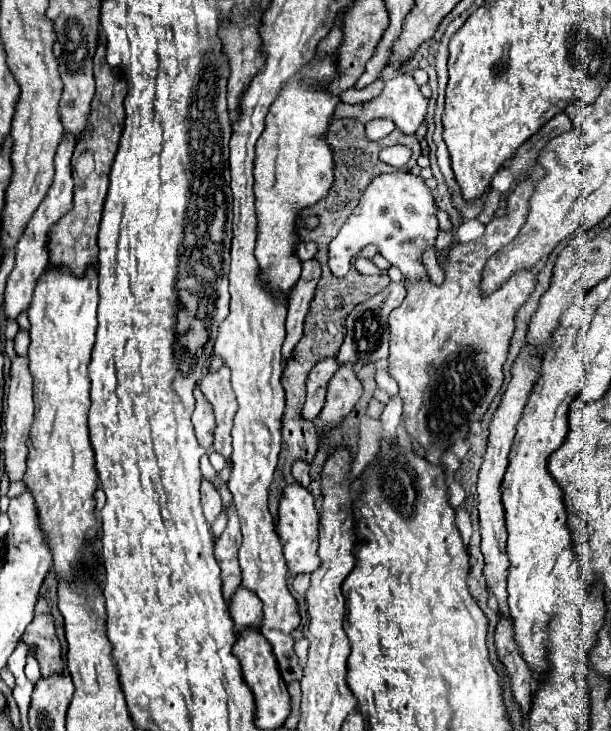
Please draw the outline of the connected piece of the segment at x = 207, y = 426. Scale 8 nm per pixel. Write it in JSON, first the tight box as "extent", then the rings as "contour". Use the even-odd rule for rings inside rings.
{"extent":[192,384,214,448],"contour":[[[198,384],[194,388],[194,396],[196,396],[196,410],[192,416],[192,424],[196,430],[196,438],[198,438],[202,448],[210,448],[212,446],[212,434],[214,434],[214,412],[212,412],[206,396],[202,396]]]}

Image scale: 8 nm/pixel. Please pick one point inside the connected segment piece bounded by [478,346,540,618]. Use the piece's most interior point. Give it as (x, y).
(503, 426)

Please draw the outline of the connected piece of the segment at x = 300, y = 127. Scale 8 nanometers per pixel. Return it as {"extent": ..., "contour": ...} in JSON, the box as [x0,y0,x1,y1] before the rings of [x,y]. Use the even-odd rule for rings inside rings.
{"extent":[254,58,340,292],"contour":[[[312,58],[292,80],[282,88],[276,102],[272,104],[266,116],[266,130],[262,132],[256,144],[256,168],[254,168],[254,194],[256,194],[256,214],[258,214],[258,242],[256,258],[262,268],[262,280],[270,288],[280,288],[290,292],[296,284],[302,262],[298,260],[294,246],[300,242],[294,234],[294,220],[298,210],[316,204],[326,196],[334,182],[334,160],[332,150],[324,140],[324,134],[330,126],[332,112],[340,102],[338,96],[332,96],[324,90],[312,92],[312,84],[328,84],[336,70],[336,58],[316,60]],[[302,78],[308,78],[306,84],[300,84]]]}

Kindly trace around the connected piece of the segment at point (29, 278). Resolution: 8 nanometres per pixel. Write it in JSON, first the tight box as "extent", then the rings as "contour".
{"extent":[4,134,76,318],"contour":[[[64,134],[64,138],[58,144],[58,152],[54,158],[54,166],[56,166],[56,174],[54,174],[54,182],[46,194],[46,198],[42,200],[42,204],[38,206],[38,210],[34,212],[32,220],[26,224],[24,234],[20,236],[18,244],[16,244],[16,264],[14,270],[8,276],[6,282],[6,294],[4,294],[4,306],[6,306],[6,318],[16,318],[22,310],[26,310],[30,306],[32,300],[32,292],[36,288],[36,280],[40,278],[40,274],[44,272],[46,264],[48,264],[48,252],[46,252],[46,240],[50,234],[50,228],[72,208],[72,188],[74,188],[74,180],[72,180],[72,166],[70,166],[70,158],[72,158],[72,150],[74,150],[76,138],[72,134]]]}

